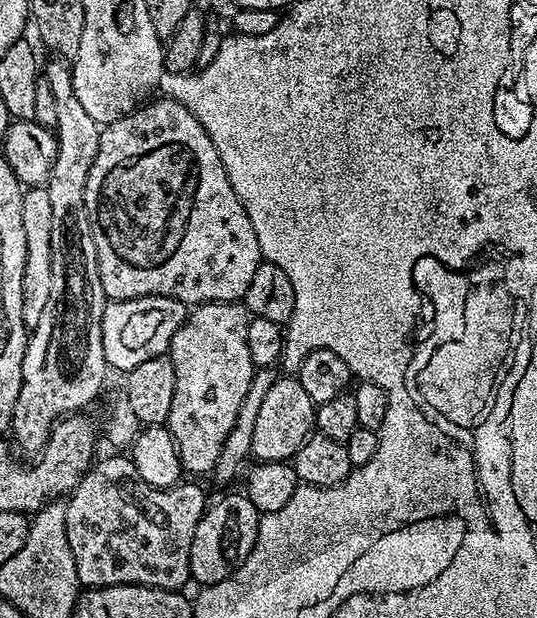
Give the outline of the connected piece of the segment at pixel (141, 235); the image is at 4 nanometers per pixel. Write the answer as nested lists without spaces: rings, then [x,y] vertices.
[[[169,97],[155,98],[131,111],[130,114],[120,117],[115,123],[105,124],[101,128],[100,145],[96,149],[96,157],[88,173],[86,208],[90,218],[92,237],[96,241],[96,261],[100,273],[100,285],[104,289],[107,300],[110,301],[163,295],[178,299],[187,305],[236,303],[245,300],[248,284],[252,281],[258,266],[264,262],[260,241],[256,241],[256,229],[252,229],[252,221],[248,221],[248,213],[244,205],[240,205],[240,197],[236,197],[236,189],[232,189],[232,181],[228,181],[224,161],[220,161],[220,153],[216,153],[216,145],[212,145],[212,137],[204,133],[204,125],[196,121],[196,117],[187,107]]]

